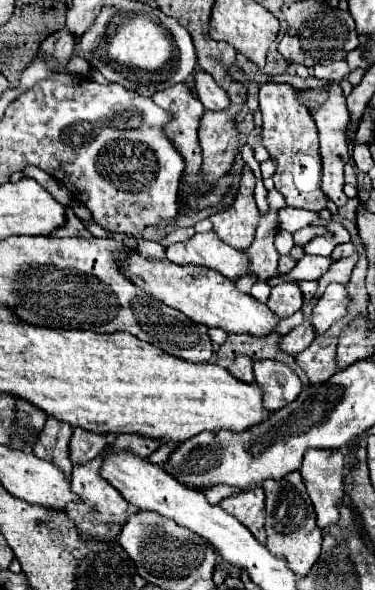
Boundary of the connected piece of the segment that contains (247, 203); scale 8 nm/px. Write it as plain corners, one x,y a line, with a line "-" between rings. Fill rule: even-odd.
245,164
233,204
209,216
217,236
221,236
223,242
231,244
237,250
245,250
251,244
259,222
259,210
253,200
253,188
255,188
255,176
251,168

